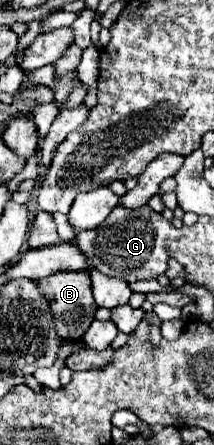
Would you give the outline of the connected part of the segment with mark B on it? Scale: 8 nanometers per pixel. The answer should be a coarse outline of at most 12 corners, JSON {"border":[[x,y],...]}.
{"border":[[88,271],[36,281],[62,343],[80,341],[98,305]]}

